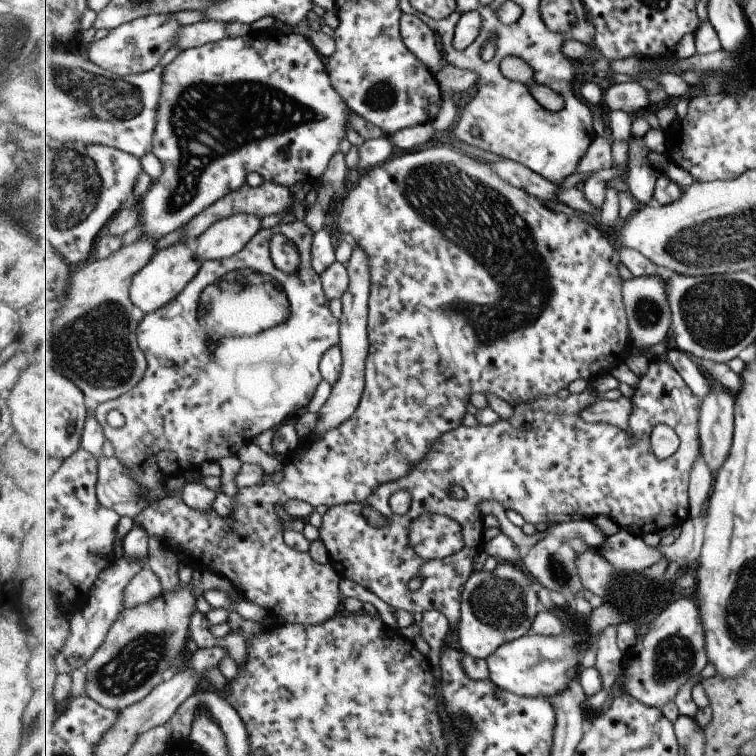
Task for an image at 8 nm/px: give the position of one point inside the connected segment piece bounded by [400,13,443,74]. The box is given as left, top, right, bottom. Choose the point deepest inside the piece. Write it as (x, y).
(422, 40)

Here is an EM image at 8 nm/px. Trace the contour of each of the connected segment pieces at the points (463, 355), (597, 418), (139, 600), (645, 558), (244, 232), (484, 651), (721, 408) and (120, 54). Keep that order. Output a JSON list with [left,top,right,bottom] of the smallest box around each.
[[133,144,633,626],[580,396,633,431],[124,566,163,609],[598,529,664,573],[195,213,263,261],[458,561,541,660],[702,381,735,476],[80,13,184,76]]

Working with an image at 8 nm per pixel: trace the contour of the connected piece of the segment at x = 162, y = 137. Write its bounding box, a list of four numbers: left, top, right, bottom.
[141,31,350,239]

